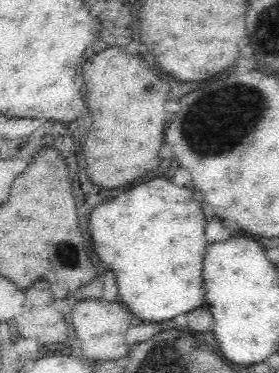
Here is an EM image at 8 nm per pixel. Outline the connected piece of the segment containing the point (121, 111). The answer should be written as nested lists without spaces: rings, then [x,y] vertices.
[[[119,45],[98,52],[83,64],[83,76],[79,79],[86,86],[87,110],[93,118],[93,128],[87,134],[83,154],[89,180],[103,188],[117,188],[159,166],[163,132],[141,130],[165,130],[169,86],[161,86],[161,78],[141,56],[125,52]]]

